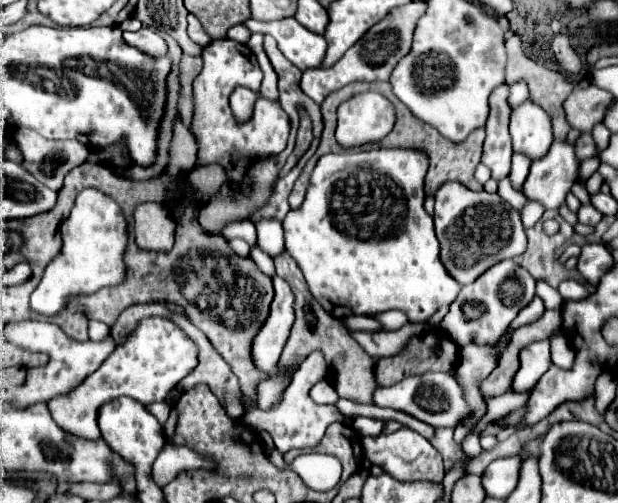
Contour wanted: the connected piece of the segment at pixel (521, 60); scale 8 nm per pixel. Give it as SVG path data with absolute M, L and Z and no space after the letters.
M512 35L508 41L506 41L506 51L508 51L508 63L506 63L506 79L512 83L512 81L518 81L518 79L524 79L530 87L530 99L536 101L536 105L540 105L542 109L546 109L546 113L550 115L552 119L552 131L554 131L554 139L566 139L568 131L570 131L570 125L566 123L566 117L564 117L564 111L562 111L562 101L570 95L570 91L574 89L574 83L570 83L566 79L566 75L562 75L560 71L550 71L542 65L538 65L536 61L528 59L524 53L522 53L522 47L520 47L520 39L516 35Z

